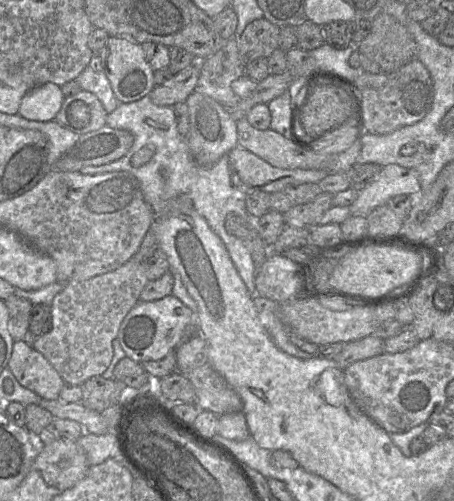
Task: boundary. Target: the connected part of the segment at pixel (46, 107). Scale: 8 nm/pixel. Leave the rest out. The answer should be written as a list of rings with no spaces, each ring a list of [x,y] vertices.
[[[51,82],[44,83],[29,90],[23,96],[18,114],[27,120],[53,121],[64,98],[60,86]]]

